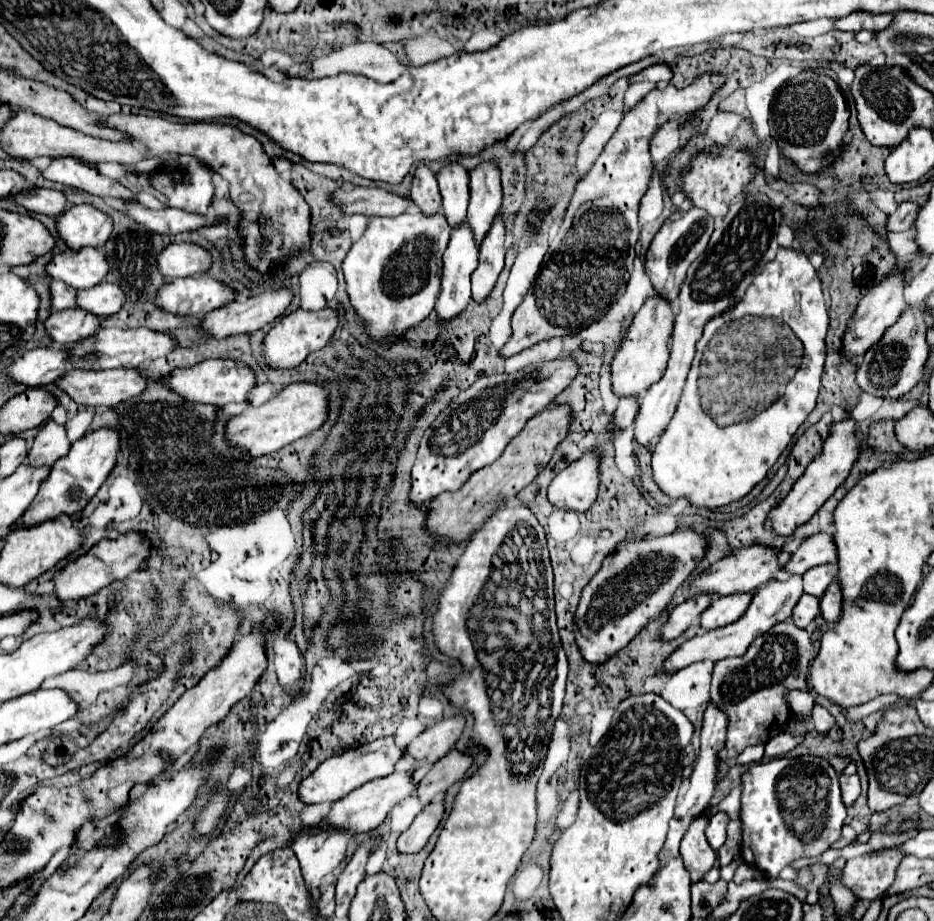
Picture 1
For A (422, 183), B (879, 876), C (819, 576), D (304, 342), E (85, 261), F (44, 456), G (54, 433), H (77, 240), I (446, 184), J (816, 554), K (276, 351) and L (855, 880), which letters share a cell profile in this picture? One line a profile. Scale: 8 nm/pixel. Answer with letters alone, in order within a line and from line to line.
A
B L
C
D K
E
F G
H
I
J

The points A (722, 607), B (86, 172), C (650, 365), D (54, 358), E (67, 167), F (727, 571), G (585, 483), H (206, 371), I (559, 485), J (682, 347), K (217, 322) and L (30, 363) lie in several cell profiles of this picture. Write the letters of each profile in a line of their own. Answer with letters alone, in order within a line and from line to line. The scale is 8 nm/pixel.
A
B E
C
D L
F
G I
H
J
K

